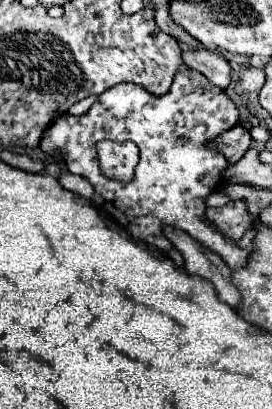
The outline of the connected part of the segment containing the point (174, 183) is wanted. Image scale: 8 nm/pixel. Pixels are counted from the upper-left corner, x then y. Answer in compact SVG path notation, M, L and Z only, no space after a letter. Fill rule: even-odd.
M183 65L165 95L155 97L135 83L119 83L99 95L85 115L61 115L45 131L41 149L49 155L63 151L69 171L85 177L93 185L93 205L99 211L105 211L131 237L169 253L173 247L163 235L163 227L171 225L189 233L205 249L217 253L231 269L241 269L247 267L251 249L239 247L237 241L219 233L205 217L205 199L223 187L223 171L229 167L225 155L205 147L205 141L211 141L215 133L237 125L237 121L239 109L229 95L223 89L215 89L199 71ZM103 139L133 141L139 147L141 159L133 181L119 183L101 175L97 143Z

